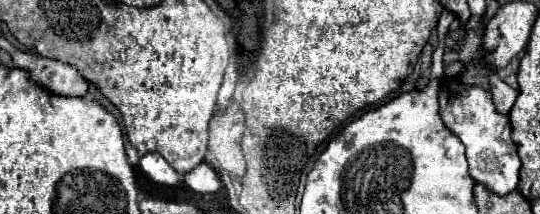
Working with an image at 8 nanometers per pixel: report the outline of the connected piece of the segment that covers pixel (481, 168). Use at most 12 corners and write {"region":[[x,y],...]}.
{"region":[[444,78],[442,122],[470,176],[494,194],[520,182],[508,116],[490,92]]}

